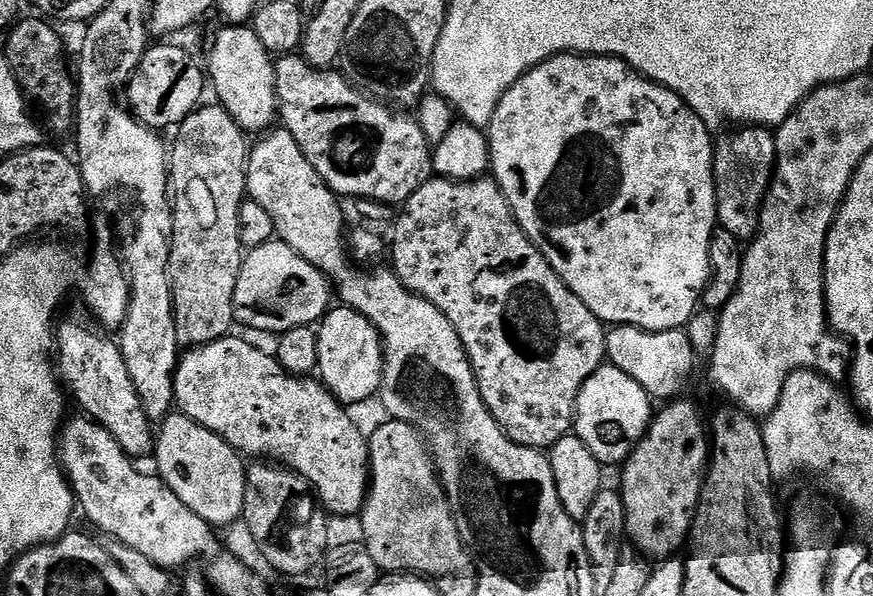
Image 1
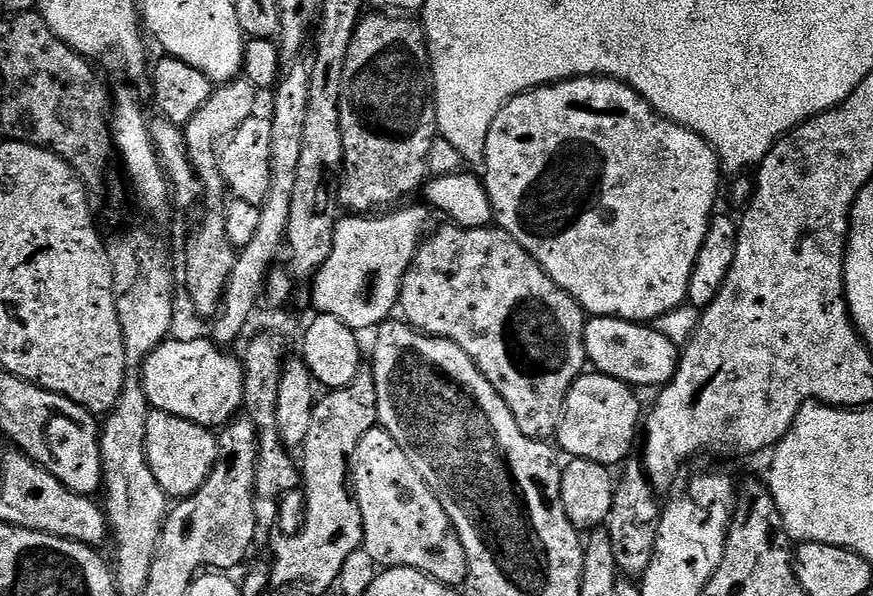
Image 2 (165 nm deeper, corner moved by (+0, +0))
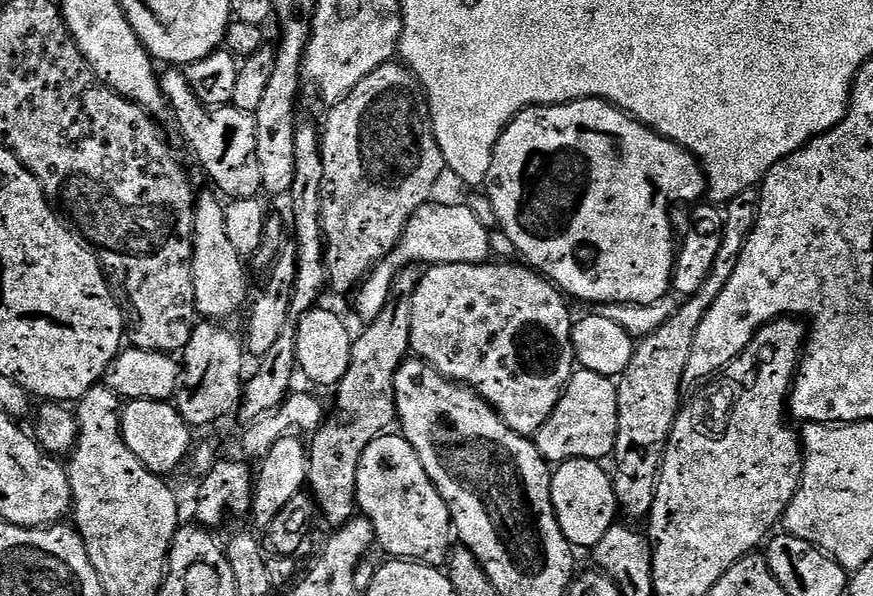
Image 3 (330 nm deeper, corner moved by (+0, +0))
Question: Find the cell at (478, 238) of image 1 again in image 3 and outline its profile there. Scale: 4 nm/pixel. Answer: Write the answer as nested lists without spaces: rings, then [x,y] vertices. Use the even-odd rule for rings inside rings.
[[[520,264],[431,265],[414,290],[410,342],[411,351],[419,359],[425,360],[447,380],[474,389],[496,409],[510,430],[532,438],[550,414],[554,414],[578,361],[572,345],[574,316],[568,313],[565,293],[539,272]]]

